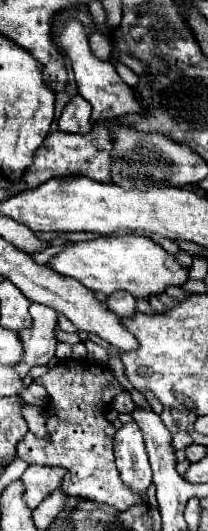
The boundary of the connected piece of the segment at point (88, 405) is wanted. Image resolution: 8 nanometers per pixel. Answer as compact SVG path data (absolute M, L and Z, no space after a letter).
M62 360L50 372L36 382L42 384L48 390L50 396L50 412L48 412L48 432L50 440L36 438L32 432L28 432L18 442L18 458L32 460L30 464L46 464L46 466L62 466L70 472L66 472L62 490L68 496L80 496L94 502L102 502L108 506L114 506L118 510L126 510L134 504L144 504L148 498L146 494L134 496L126 484L122 484L120 472L116 470L114 452L112 452L112 436L116 428L106 422L104 410L106 402L102 392L110 384L110 400L122 392L124 388L116 380L116 376L102 364L94 364L94 376L90 372L88 362L80 360Z

